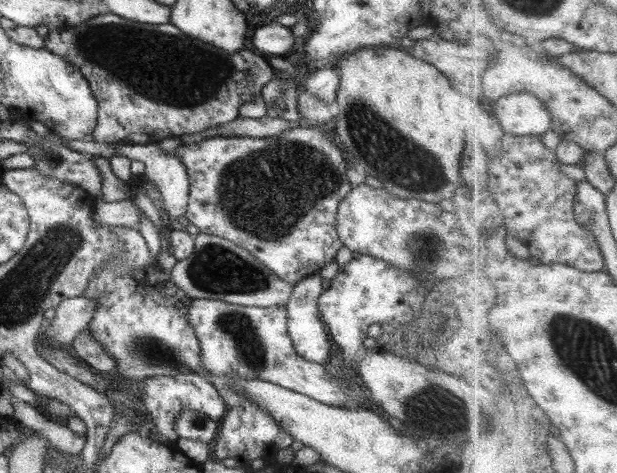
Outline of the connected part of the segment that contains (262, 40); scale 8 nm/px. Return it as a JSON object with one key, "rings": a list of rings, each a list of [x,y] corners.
{"rings":[[[272,21],[269,24],[261,25],[254,29],[251,35],[253,47],[256,51],[268,57],[272,55],[289,55],[295,47],[297,39],[293,36],[290,27],[283,26]]]}

